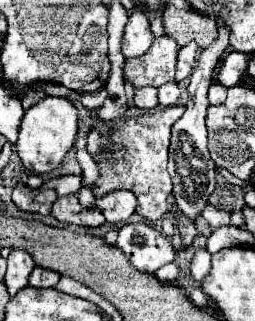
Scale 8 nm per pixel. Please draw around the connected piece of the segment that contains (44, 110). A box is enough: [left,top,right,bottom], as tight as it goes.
[16,97,78,175]

